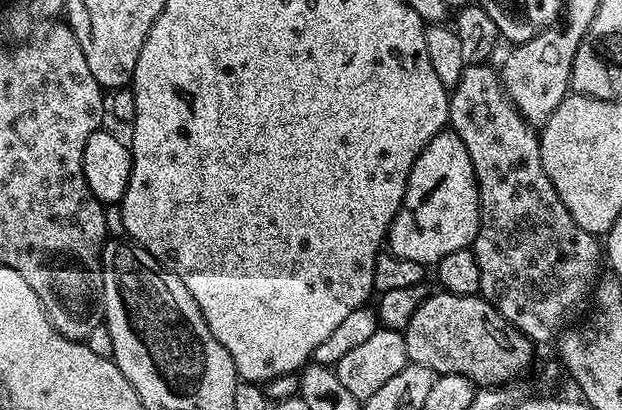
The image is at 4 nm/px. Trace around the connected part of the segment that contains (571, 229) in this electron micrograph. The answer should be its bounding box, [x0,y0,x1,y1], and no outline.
[447,63,605,343]

